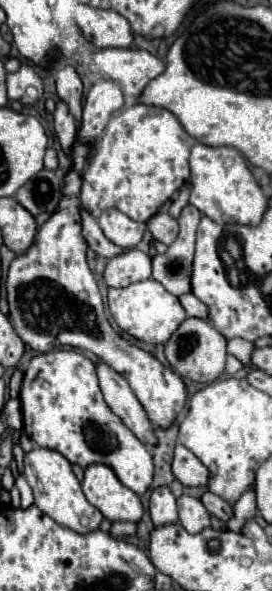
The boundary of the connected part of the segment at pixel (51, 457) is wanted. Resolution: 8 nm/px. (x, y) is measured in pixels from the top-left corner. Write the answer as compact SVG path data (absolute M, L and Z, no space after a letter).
M34 447L30 453L26 453L26 457L24 457L24 477L34 491L36 507L42 513L50 515L56 523L60 523L60 525L64 525L64 527L68 527L76 533L82 533L82 535L100 527L104 515L94 505L88 503L88 499L82 493L80 481L72 473L72 467L70 467L68 459L62 457L58 451Z

